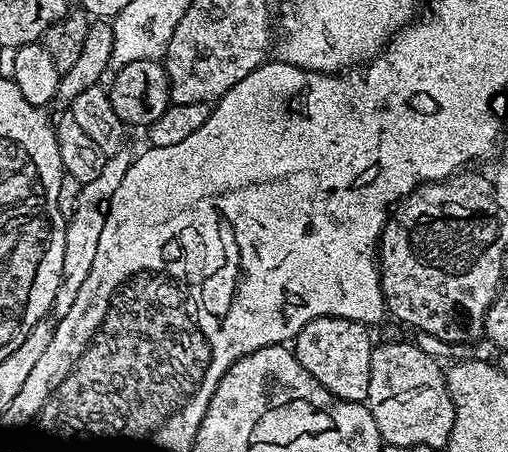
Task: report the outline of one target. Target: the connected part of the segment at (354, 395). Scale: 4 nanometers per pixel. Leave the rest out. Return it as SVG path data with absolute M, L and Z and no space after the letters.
M328 315L317 317L313 321L309 321L309 325L305 325L301 329L301 333L295 336L293 350L297 361L301 361L304 369L325 389L329 389L329 393L333 393L338 399L362 403L369 393L370 355L373 348L373 340L371 341L371 335L367 331L370 330L364 324L352 319L329 317Z

